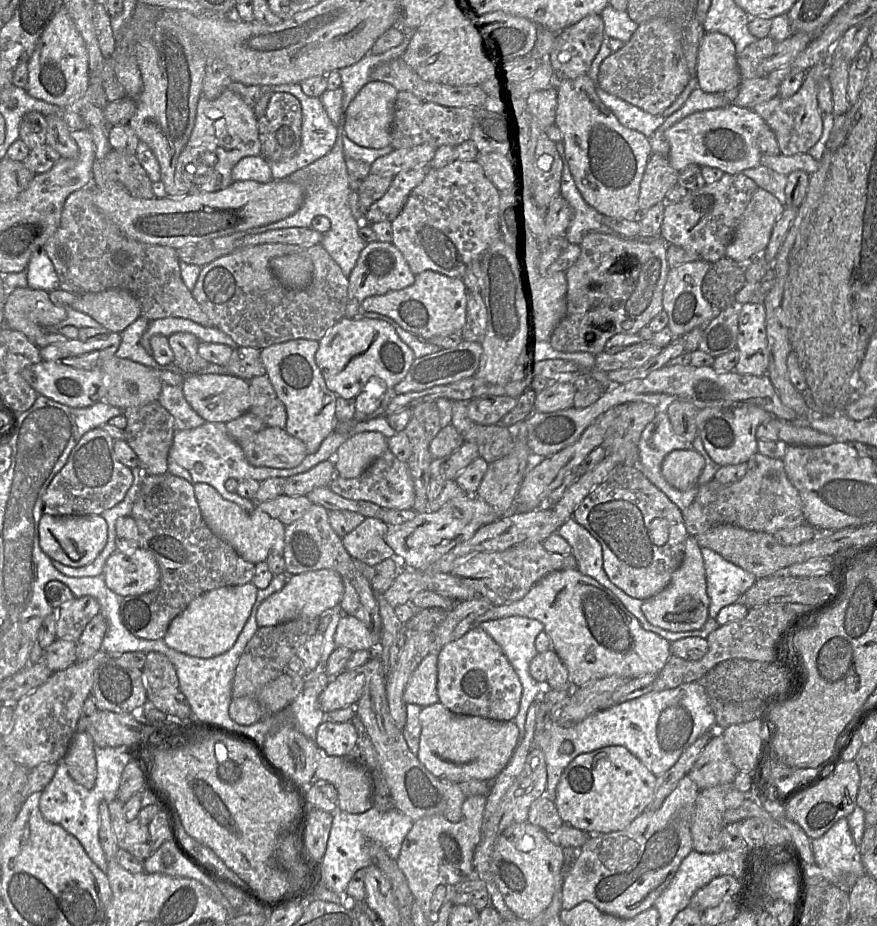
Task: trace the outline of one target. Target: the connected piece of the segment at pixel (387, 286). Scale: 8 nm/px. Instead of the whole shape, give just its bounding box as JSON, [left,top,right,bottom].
[344,241,415,319]

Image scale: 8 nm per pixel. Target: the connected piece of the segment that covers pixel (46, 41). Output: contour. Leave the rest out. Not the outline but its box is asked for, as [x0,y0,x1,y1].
[27,6,89,108]

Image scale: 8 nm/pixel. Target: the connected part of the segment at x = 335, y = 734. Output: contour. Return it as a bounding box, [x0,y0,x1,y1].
[314,721,357,757]

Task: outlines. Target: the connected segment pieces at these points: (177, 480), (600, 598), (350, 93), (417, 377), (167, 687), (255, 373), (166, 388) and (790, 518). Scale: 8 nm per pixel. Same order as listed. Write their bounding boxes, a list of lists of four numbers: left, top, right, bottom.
[[121,473,255,640],[474,570,672,688],[338,42,406,113],[394,340,482,395],[141,652,180,698],[225,347,266,381],[158,382,205,431],[682,452,806,536]]

